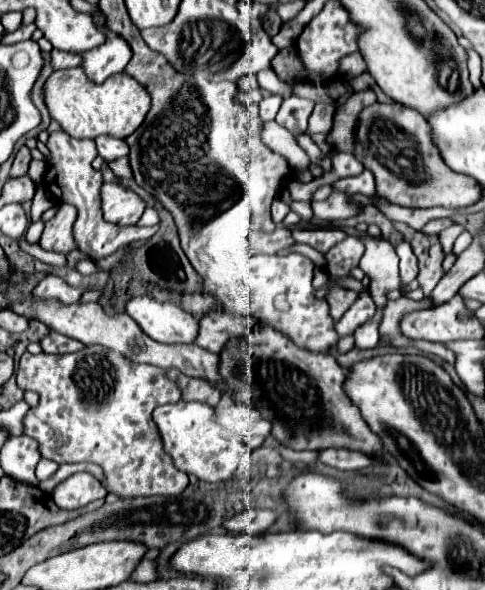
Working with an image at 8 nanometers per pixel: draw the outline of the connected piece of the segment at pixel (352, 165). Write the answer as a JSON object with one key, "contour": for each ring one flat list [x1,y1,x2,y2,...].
{"contour":[[337,153,332,157,332,170,326,172,324,176,332,184,334,180,340,180,344,176,358,176,362,170,364,170,362,163,353,154]]}

